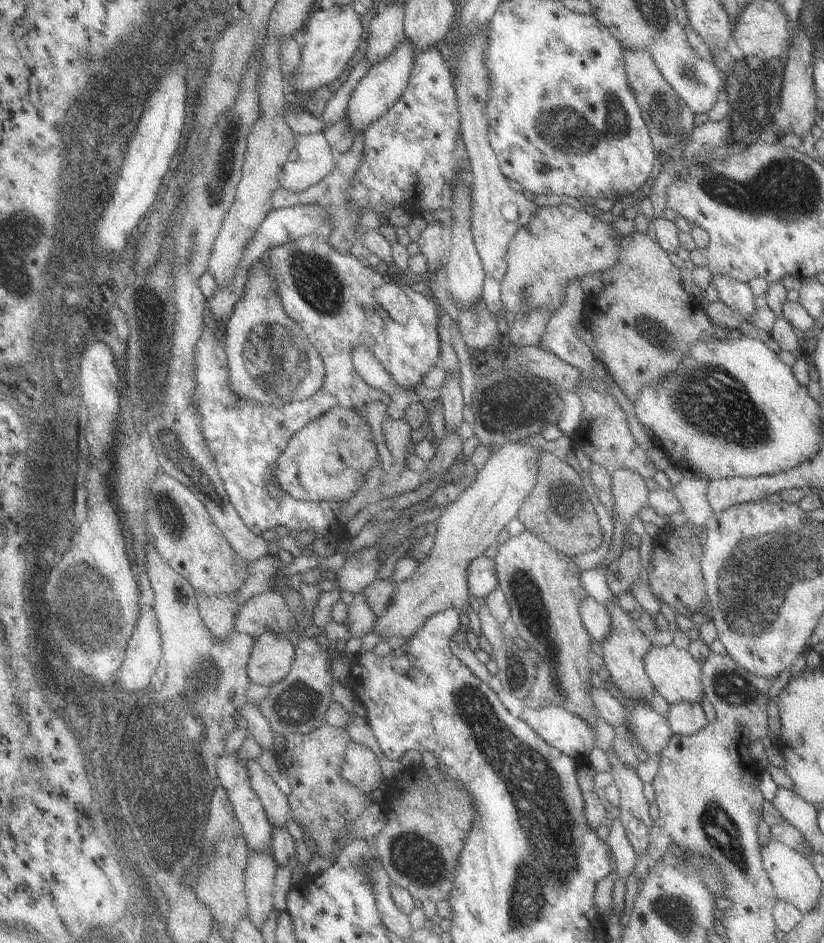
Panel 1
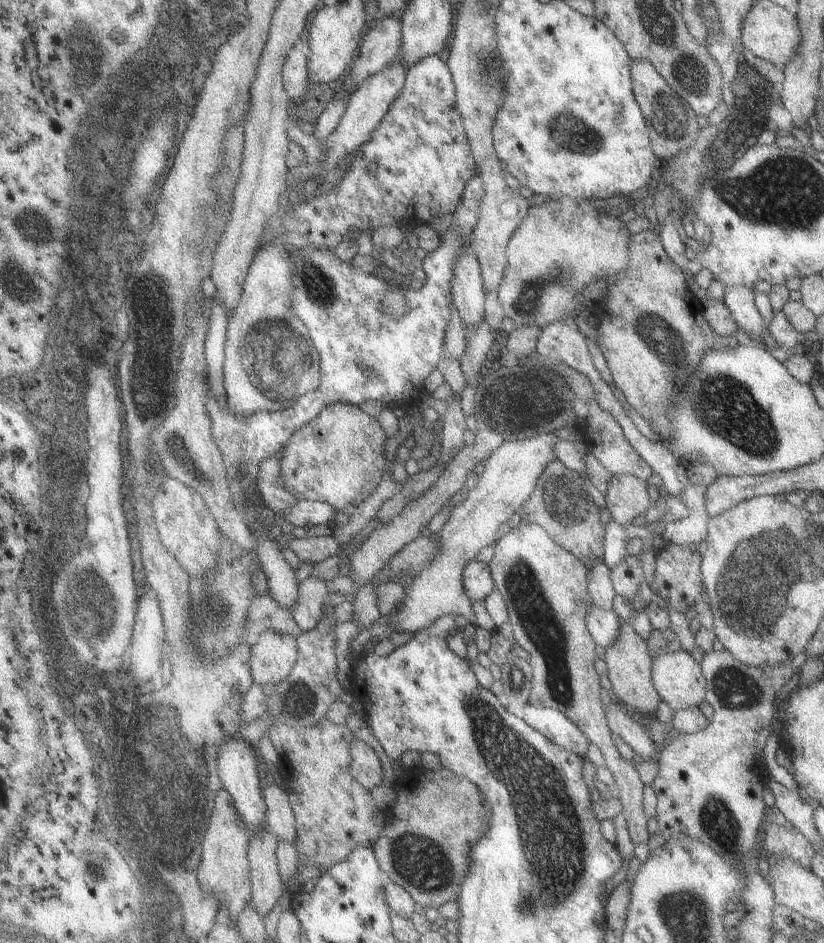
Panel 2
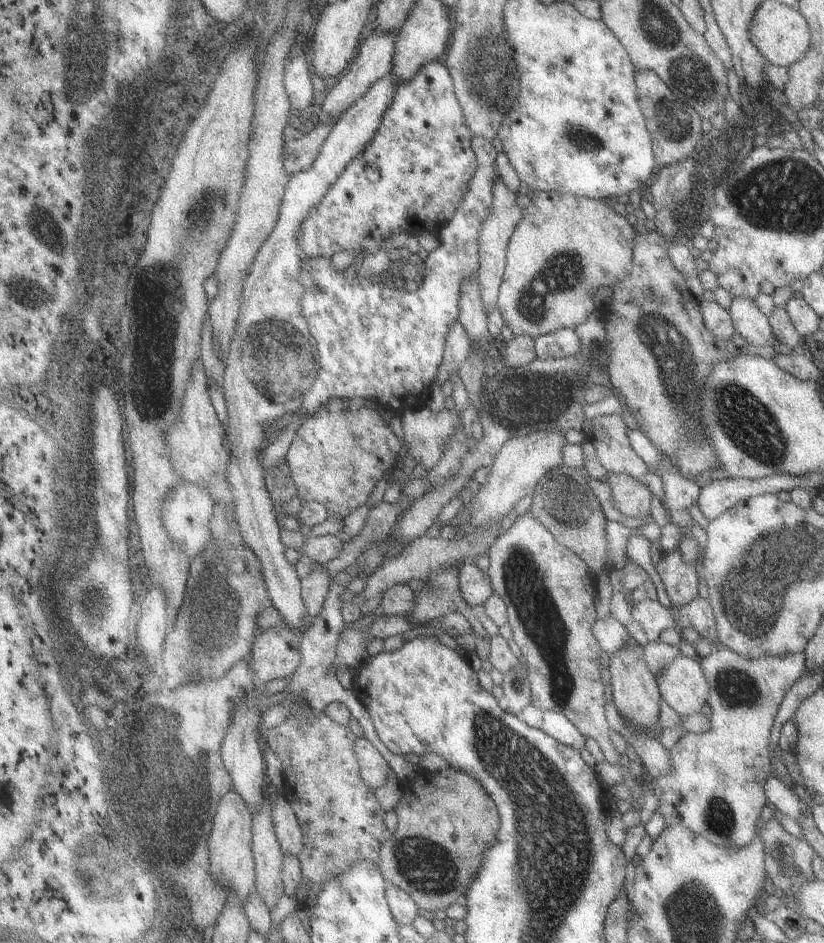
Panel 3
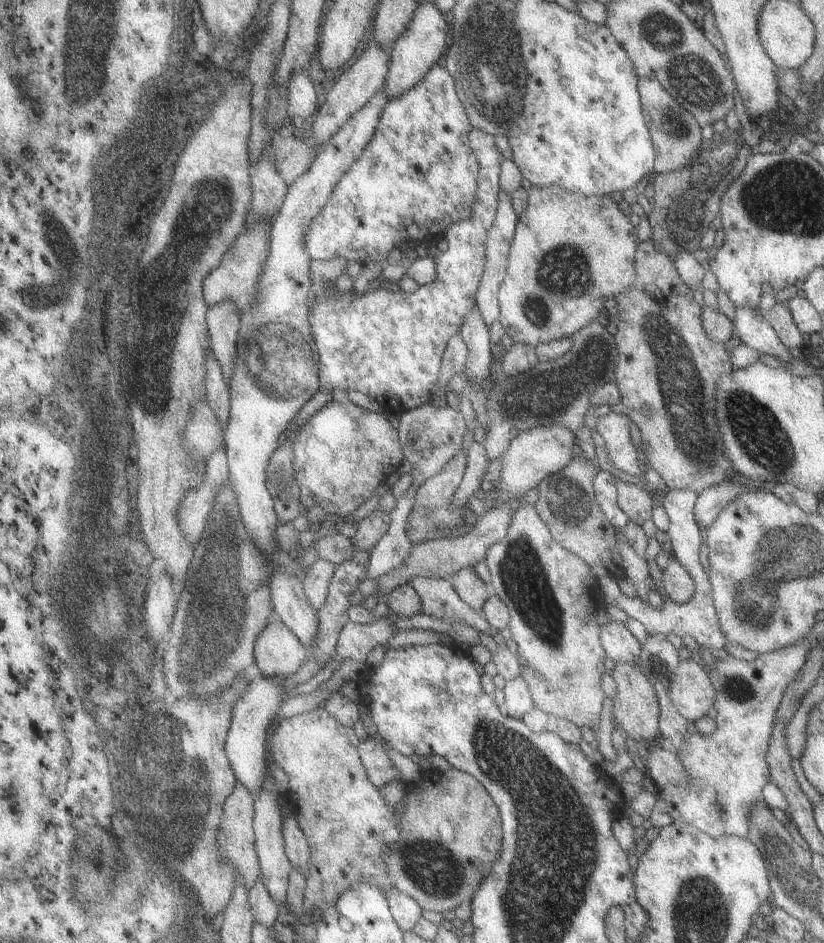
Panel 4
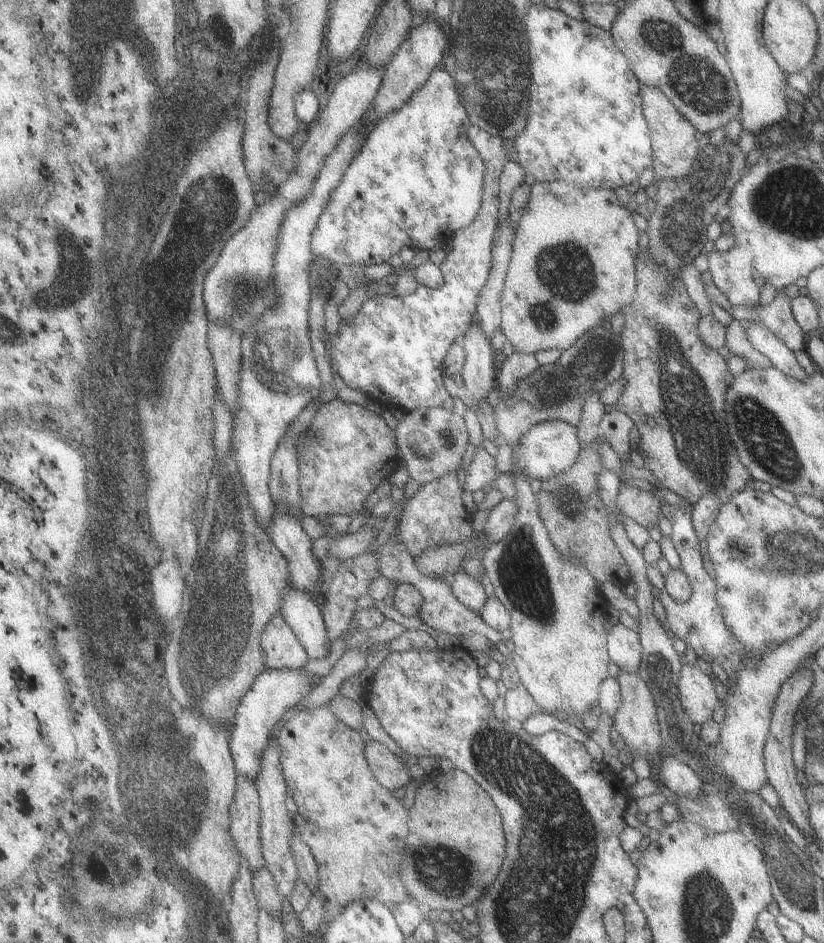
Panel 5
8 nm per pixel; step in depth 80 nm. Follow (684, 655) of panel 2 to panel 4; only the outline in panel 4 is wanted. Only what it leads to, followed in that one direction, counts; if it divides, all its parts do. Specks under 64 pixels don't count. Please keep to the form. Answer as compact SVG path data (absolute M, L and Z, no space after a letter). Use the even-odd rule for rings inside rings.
M693 657L681 661L672 674L670 697L690 725L715 708L716 689L708 668Z

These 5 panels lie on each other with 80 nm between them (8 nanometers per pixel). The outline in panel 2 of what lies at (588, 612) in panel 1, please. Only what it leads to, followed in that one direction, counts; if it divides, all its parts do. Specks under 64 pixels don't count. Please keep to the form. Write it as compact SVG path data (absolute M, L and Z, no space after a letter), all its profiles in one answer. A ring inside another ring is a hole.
M594 604L587 620L589 632L596 643L606 649L621 634L622 622L614 611L606 611Z

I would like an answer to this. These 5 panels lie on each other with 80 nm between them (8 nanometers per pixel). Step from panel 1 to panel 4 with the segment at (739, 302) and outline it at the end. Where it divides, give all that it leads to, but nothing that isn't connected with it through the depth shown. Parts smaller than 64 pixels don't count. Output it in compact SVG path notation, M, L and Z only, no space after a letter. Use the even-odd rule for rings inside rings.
M738 306L731 315L734 332L745 345L761 354L771 355L783 363L788 363L792 358L788 348L782 343L777 331L758 312L757 308Z

